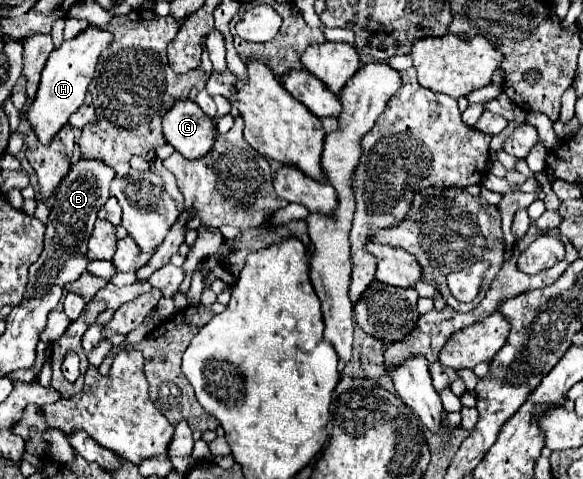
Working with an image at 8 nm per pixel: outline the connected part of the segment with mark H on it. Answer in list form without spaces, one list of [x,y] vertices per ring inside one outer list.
[[[88,24],[78,36],[74,36],[72,40],[64,40],[62,46],[50,54],[46,68],[42,72],[36,100],[28,108],[28,114],[26,114],[28,122],[32,124],[34,132],[38,134],[38,138],[44,144],[48,144],[50,138],[68,122],[70,114],[84,104],[84,96],[86,96],[86,90],[90,86],[90,80],[94,78],[98,58],[110,46],[112,40],[114,40],[112,32],[102,30],[94,24]]]

